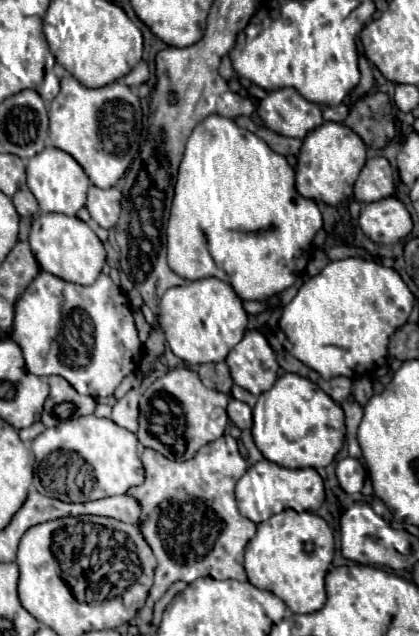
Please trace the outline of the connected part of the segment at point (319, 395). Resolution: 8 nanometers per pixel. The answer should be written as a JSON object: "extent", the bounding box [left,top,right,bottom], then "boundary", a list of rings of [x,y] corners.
{"extent":[252,374,345,468],"boundary":[[[282,374],[276,384],[258,396],[253,408],[252,438],[266,460],[284,468],[322,468],[328,466],[345,442],[344,410],[314,382],[300,374]]]}

